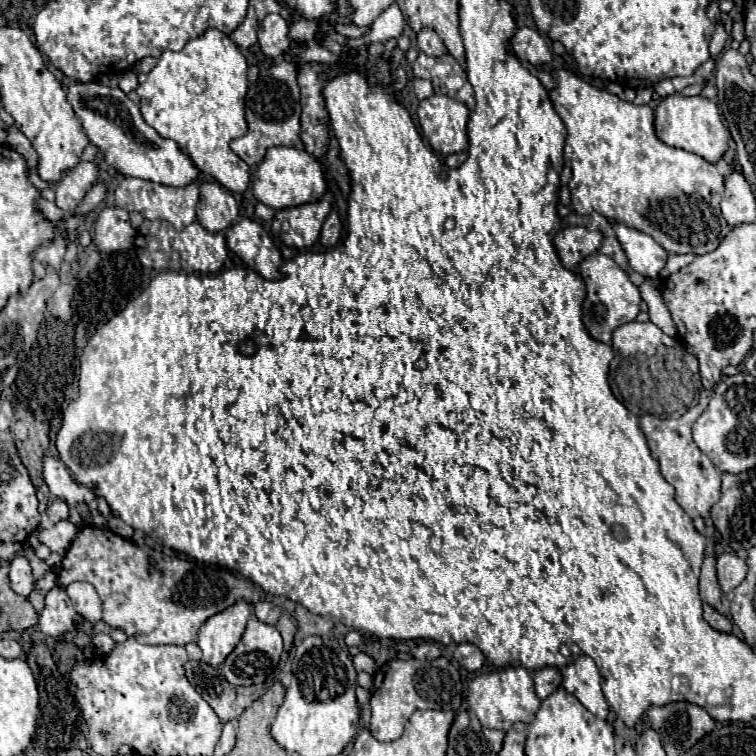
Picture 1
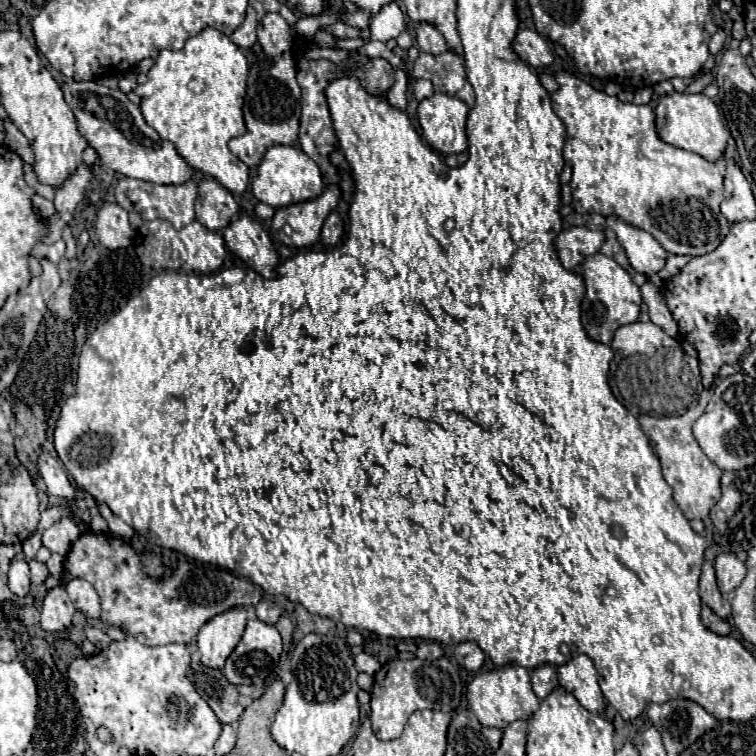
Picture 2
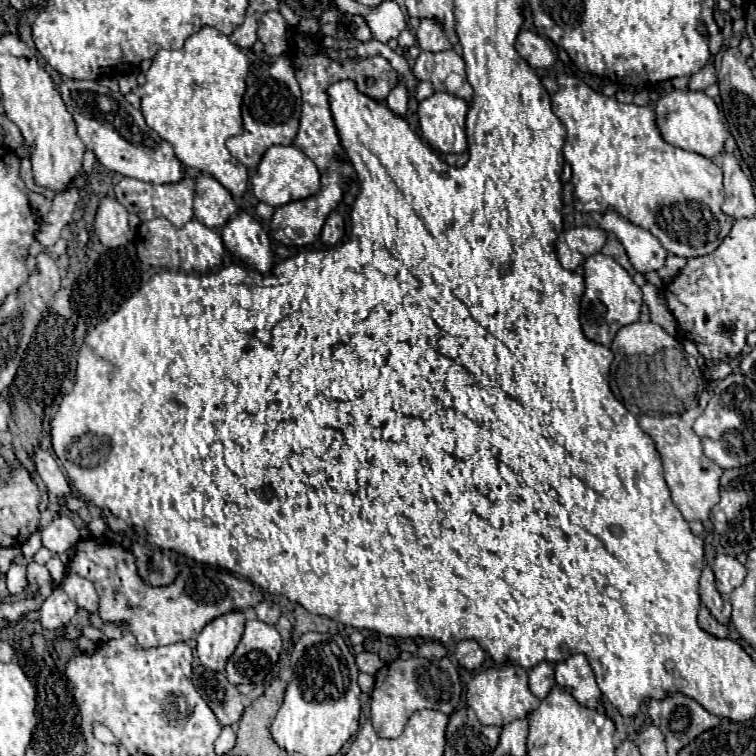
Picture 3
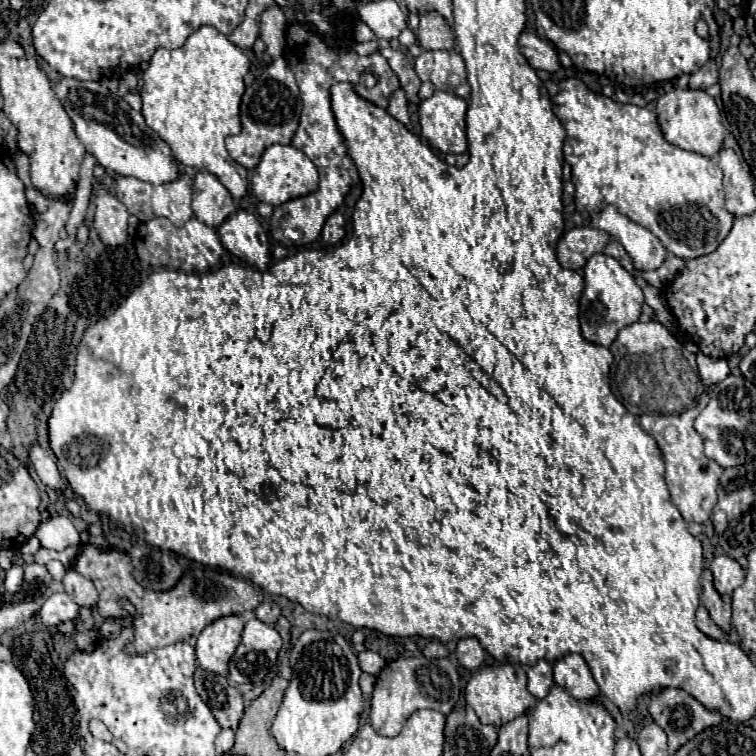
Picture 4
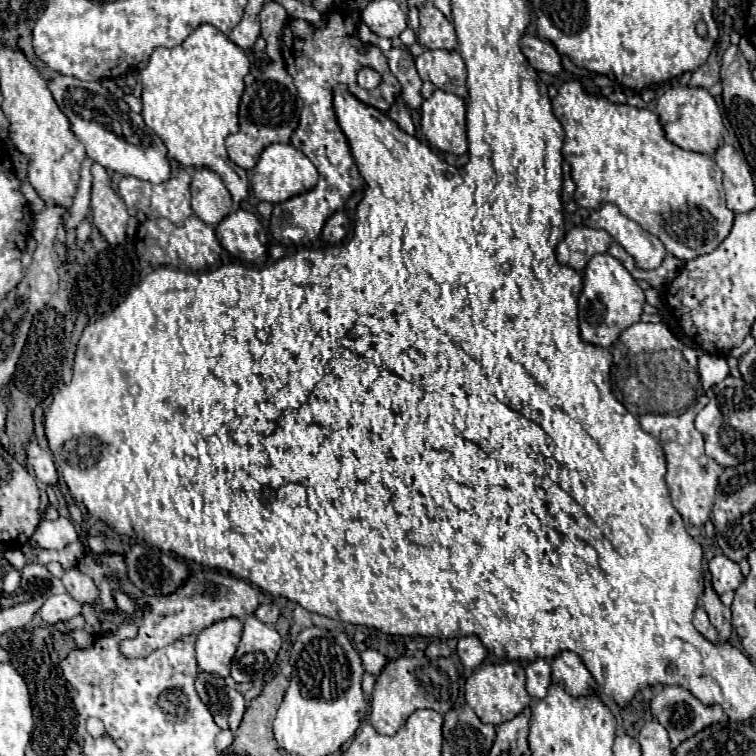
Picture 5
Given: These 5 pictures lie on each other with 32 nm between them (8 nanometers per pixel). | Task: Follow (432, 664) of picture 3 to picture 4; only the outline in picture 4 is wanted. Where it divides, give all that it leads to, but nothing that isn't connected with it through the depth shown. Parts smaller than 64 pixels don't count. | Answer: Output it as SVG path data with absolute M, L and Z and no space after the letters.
M424 656L398 658L386 664L376 676L370 720L380 736L398 736L412 712L432 708L442 714L450 714L458 698L460 698L460 676L450 658L438 660L428 660Z

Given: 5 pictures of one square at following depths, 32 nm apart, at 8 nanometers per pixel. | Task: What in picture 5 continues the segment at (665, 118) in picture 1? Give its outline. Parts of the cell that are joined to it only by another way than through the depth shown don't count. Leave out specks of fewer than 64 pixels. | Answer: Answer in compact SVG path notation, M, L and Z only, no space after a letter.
M672 86L670 90L666 90L658 98L656 114L660 116L660 124L664 128L666 138L672 144L680 146L682 150L692 150L692 152L712 156L716 152L716 148L720 146L720 140L722 140L722 134L724 134L722 114L720 114L716 100L708 94L708 90Z

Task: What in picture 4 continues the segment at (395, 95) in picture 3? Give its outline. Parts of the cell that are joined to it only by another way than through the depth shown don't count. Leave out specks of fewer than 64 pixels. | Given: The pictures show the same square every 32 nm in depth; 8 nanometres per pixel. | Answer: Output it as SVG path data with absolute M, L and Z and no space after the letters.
M402 88L392 94L387 110L394 118L402 122L408 130L412 131L413 128L408 113L408 101Z

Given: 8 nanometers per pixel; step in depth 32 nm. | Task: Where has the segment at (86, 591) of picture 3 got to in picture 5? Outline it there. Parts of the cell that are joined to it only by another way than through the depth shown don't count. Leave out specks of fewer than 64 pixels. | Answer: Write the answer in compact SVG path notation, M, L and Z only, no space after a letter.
M78 568L66 570L62 576L62 584L66 592L80 604L94 604L98 600L98 588L94 586L92 578L84 576Z

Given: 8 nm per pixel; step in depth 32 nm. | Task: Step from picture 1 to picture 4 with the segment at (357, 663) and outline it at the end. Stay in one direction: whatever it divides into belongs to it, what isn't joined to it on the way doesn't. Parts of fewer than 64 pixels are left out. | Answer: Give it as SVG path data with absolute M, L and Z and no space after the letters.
M364 650L364 652L358 654L358 664L360 664L360 668L362 668L364 672L376 676L376 674L380 672L380 668L382 668L386 662L384 662L384 658L382 658L380 654L370 652L370 650Z

